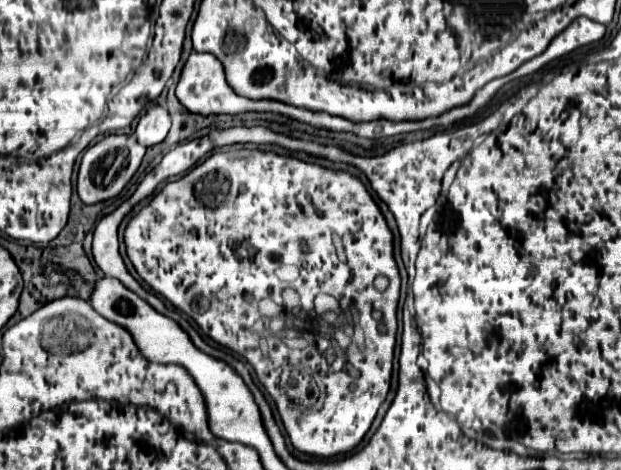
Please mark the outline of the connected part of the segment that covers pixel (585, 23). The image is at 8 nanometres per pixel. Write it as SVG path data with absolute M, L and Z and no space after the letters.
M578 17L562 33L568 33L568 53L570 53L582 45L590 45L590 43L602 39L604 37L604 25L594 23L586 17Z

